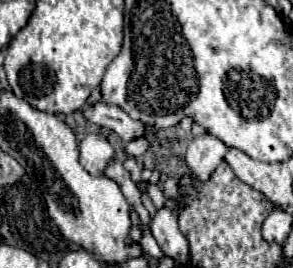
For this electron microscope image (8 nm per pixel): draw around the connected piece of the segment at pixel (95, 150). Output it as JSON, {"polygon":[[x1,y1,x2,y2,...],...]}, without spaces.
{"polygon":[[87,135,79,143,79,149,81,149,81,165,89,173,103,173,113,155,113,147,103,135]]}

